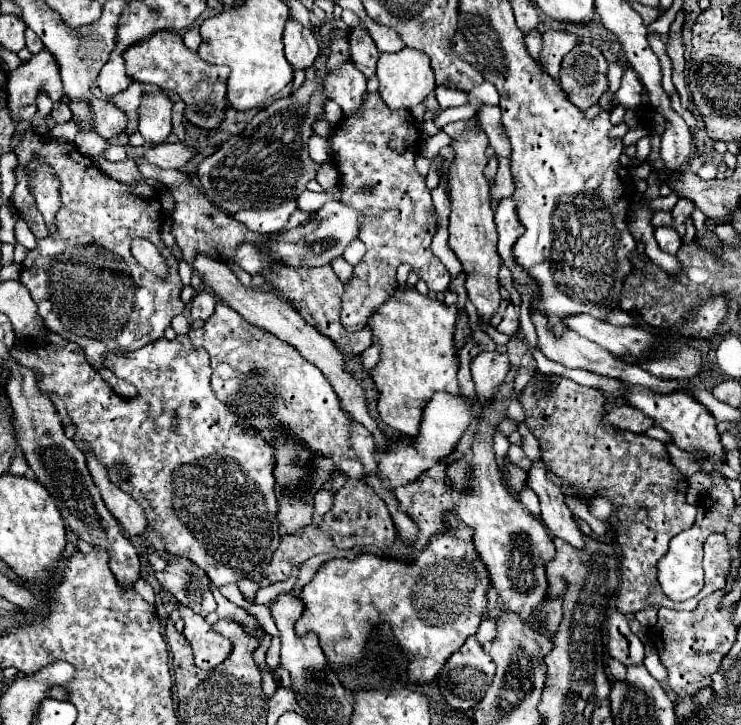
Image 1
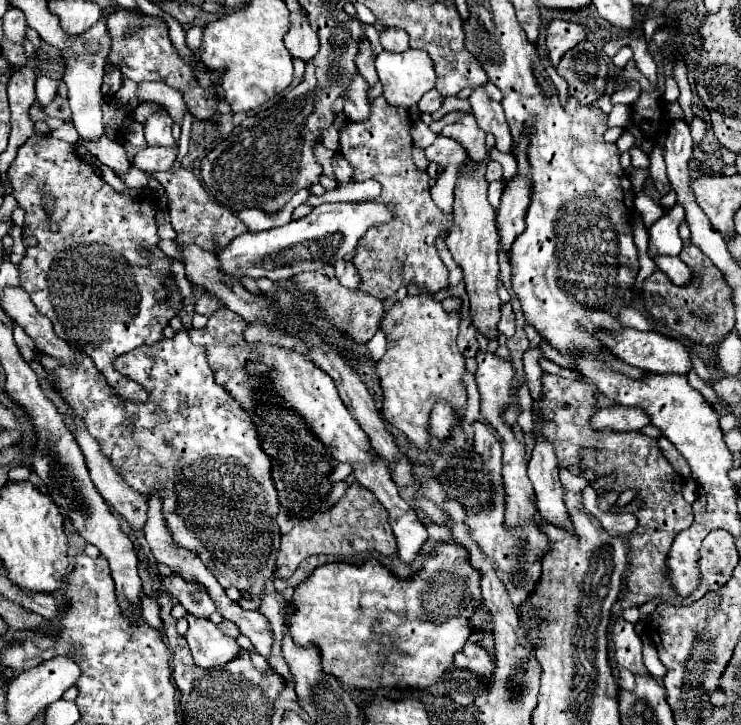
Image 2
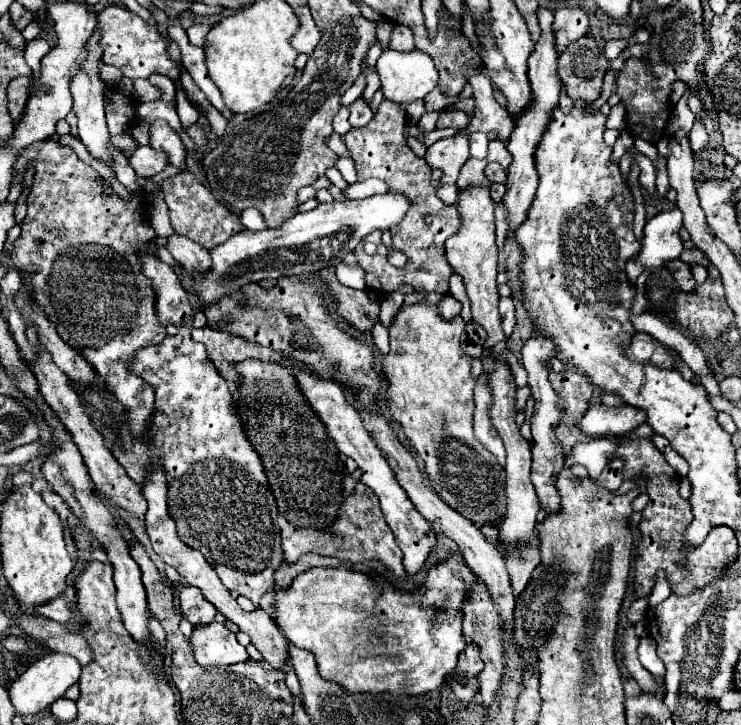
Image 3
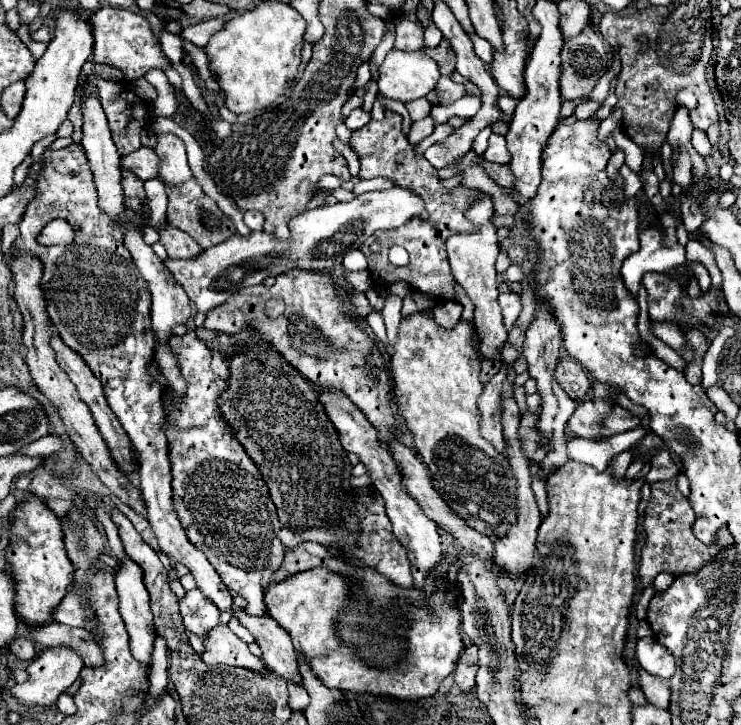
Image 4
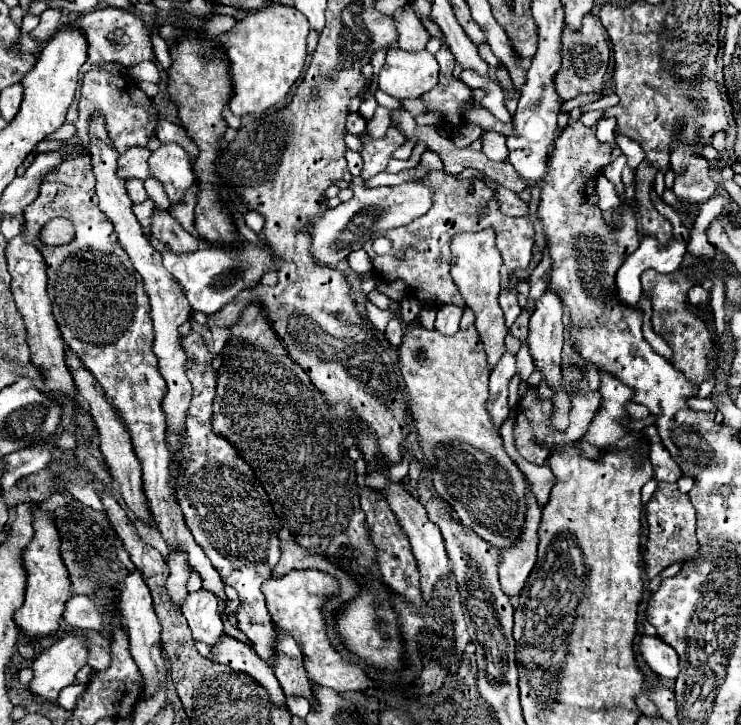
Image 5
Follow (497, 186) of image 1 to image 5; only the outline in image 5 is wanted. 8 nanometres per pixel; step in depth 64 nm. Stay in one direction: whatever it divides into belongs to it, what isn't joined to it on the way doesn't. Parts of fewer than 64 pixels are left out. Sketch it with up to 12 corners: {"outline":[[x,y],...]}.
{"outline":[[482,136],[482,152],[490,160],[506,160],[506,136]]}

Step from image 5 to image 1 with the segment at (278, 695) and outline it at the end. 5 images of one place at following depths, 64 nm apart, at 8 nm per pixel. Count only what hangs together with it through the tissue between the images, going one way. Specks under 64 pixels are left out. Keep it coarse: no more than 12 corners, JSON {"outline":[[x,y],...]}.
{"outline":[[180,606],[184,636],[198,668],[210,670],[232,654],[232,642],[202,616]]}

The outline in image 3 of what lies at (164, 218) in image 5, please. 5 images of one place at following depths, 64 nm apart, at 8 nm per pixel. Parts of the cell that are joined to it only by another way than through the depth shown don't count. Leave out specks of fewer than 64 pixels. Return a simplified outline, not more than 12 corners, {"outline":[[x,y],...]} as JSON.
{"outline":[[172,234],[168,252],[188,270],[210,268],[206,248],[190,238]]}

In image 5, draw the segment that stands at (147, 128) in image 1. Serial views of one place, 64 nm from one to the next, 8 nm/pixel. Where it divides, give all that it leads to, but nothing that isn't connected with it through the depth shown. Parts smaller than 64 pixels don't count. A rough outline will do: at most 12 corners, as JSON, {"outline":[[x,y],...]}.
{"outline":[[178,144],[154,150],[150,176],[180,204],[196,182],[190,156]]}

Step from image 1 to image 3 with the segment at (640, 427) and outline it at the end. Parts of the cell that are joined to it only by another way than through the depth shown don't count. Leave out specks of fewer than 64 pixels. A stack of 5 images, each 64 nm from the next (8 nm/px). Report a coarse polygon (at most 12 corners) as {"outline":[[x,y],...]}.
{"outline":[[594,404],[582,434],[624,436],[646,422],[644,410]]}

